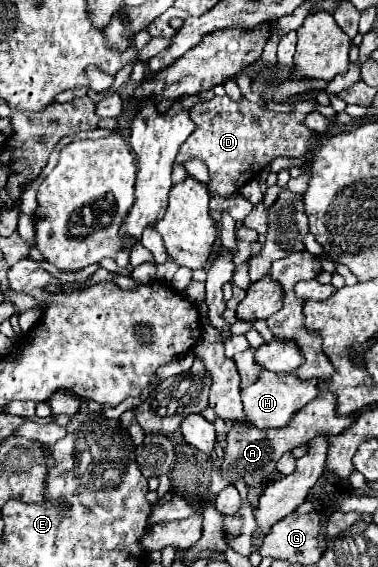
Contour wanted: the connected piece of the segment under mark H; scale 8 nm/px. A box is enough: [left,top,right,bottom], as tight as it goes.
[242,371,318,429]

